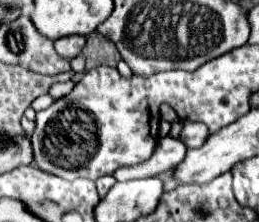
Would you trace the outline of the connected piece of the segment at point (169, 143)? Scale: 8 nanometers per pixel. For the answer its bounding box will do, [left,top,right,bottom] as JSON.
[115,135,187,187]

